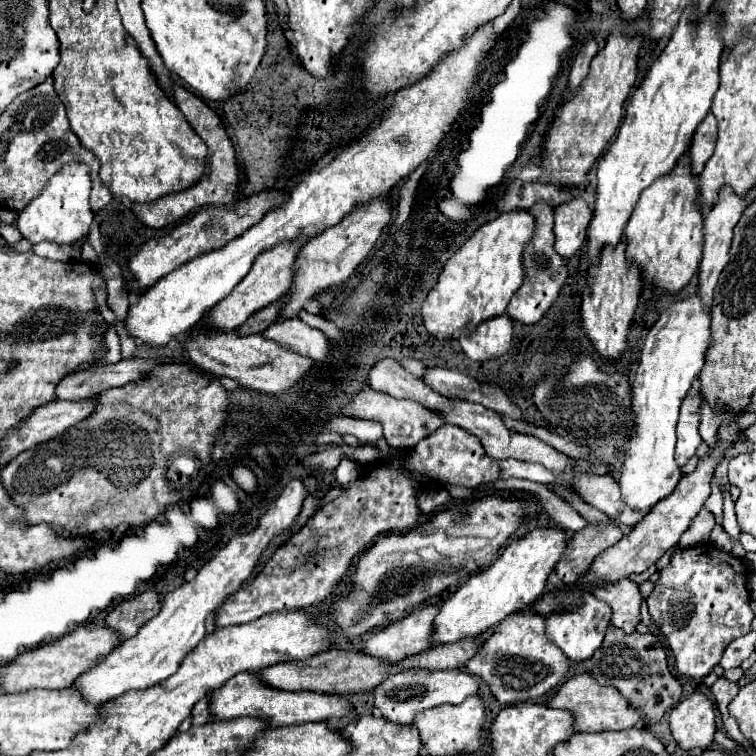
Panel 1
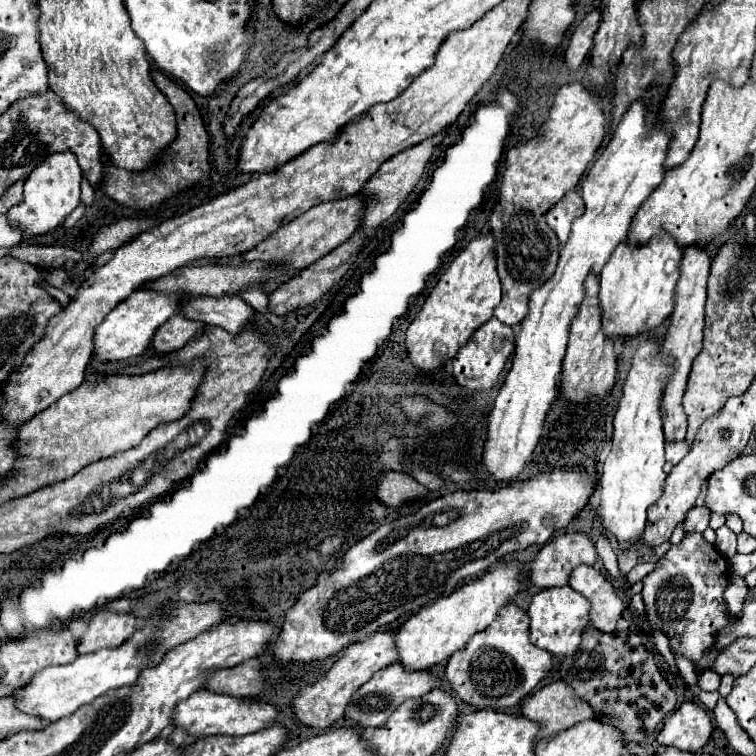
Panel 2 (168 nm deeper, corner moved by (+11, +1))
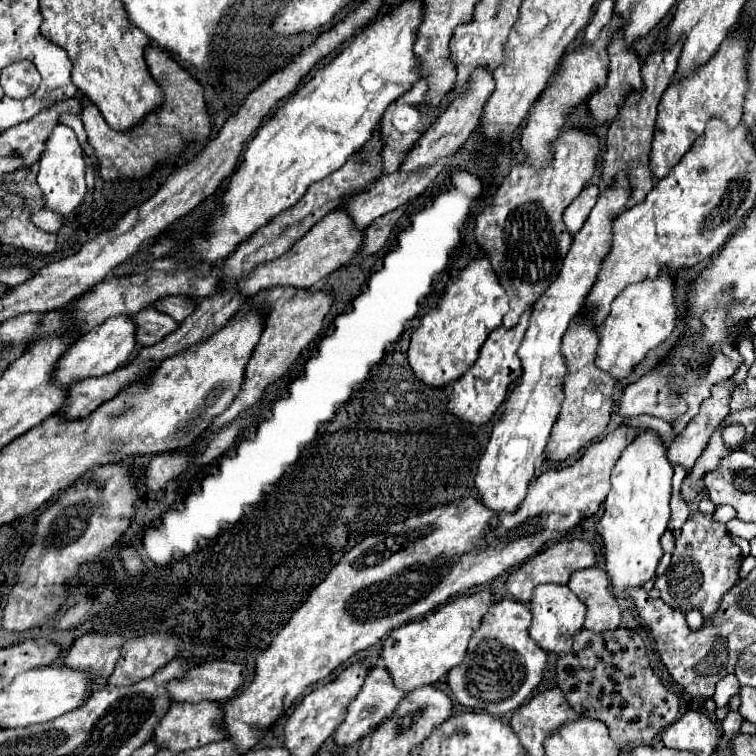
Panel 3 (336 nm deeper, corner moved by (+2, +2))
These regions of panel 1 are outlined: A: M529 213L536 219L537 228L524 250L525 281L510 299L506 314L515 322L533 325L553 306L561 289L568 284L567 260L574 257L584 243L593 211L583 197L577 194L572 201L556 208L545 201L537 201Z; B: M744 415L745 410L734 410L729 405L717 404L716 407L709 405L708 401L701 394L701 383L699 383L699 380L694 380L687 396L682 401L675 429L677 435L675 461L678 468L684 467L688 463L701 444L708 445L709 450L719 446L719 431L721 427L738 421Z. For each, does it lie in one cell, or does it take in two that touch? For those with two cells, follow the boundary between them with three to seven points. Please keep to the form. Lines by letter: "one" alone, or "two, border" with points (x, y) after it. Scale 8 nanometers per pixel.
A: two, border (553, 208), (553, 248), (566, 260)
B: two, border (701, 395), (696, 411), (699, 415), (698, 433), (703, 443)

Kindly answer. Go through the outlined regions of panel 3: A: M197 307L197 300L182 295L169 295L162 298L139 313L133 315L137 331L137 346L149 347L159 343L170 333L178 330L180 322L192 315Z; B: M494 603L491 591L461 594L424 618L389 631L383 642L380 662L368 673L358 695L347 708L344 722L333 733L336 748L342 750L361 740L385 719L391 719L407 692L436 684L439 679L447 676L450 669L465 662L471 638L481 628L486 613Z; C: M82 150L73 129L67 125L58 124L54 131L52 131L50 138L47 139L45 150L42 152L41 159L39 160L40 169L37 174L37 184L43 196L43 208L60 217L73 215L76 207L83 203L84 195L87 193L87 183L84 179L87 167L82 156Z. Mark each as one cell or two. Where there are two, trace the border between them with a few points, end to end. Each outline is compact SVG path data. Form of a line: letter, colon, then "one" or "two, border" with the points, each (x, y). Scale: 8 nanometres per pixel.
A: two, border (153, 305), (157, 310), (165, 312), (179, 323)
B: two, border (381, 662), (389, 672), (393, 682), (407, 691)
C: one

